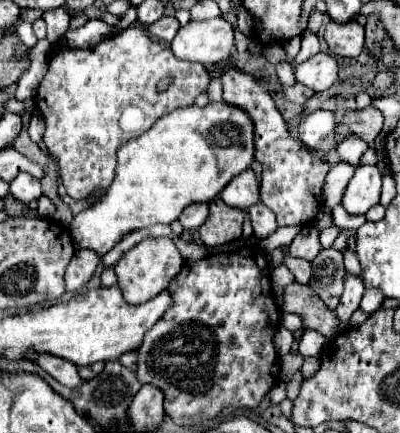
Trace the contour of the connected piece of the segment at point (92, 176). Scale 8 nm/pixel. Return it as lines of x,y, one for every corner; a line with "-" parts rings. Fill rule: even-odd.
127,27
117,35
109,35
101,43
89,49
59,47
49,59
47,75
43,77
37,89
37,109
45,119
43,141
49,149
49,155
55,157
59,165
61,183
73,199
85,199
95,189
107,189
113,183
117,167
117,149
143,135
153,123
175,109
189,107
195,103
199,93
205,93
209,85
209,73
205,65
181,61
169,49
151,41
149,35
139,27
-
169,79
169,87
159,91
159,81

